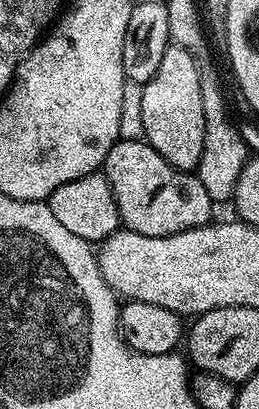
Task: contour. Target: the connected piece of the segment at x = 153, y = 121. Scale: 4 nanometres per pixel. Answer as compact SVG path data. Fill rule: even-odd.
M169 44L166 55L154 79L143 85L142 91L142 127L144 140L176 169L185 171L199 170L200 160L204 154L204 136L206 119L204 118L204 94L200 80L201 66L196 65L197 58L181 45Z

